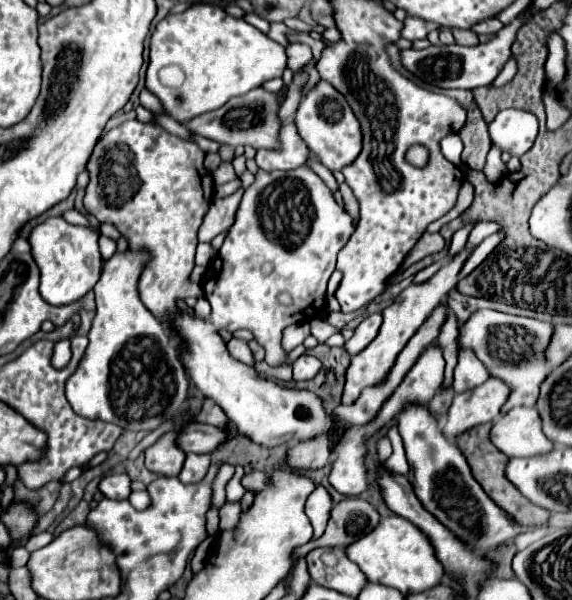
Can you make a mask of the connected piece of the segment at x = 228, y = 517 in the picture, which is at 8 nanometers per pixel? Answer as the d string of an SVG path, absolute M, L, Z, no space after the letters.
M225 503L223 509L219 511L219 529L231 529L235 525L239 525L239 513L241 513L241 505L239 503Z

